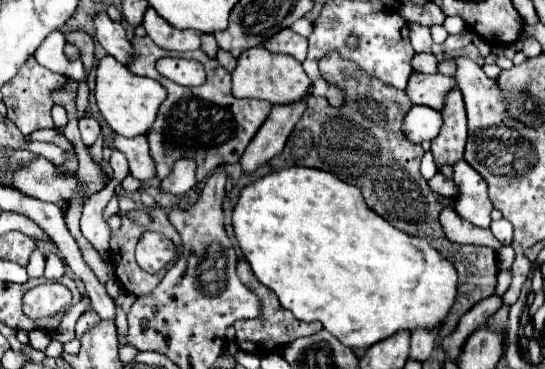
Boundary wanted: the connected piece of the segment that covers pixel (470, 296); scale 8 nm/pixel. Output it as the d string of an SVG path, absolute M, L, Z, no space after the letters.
M337 53L323 55L319 69L329 83L337 83L337 87L345 91L347 101L343 107L335 109L325 101L325 97L309 97L307 111L291 131L283 153L269 161L271 171L281 171L293 165L315 167L339 177L345 183L357 185L367 205L377 215L413 237L427 239L445 259L453 261L459 273L459 293L445 325L441 325L439 329L439 335L445 337L455 331L461 315L465 315L481 299L495 293L497 253L489 247L451 243L445 237L439 225L439 213L445 207L453 207L455 201L441 197L439 193L433 193L429 189L419 171L423 147L411 143L401 131L401 123L407 111L413 107L413 103L409 103L409 97L403 91L389 87L387 83L373 79L371 75L361 71L357 63L353 63L351 59L341 59L341 55Z

